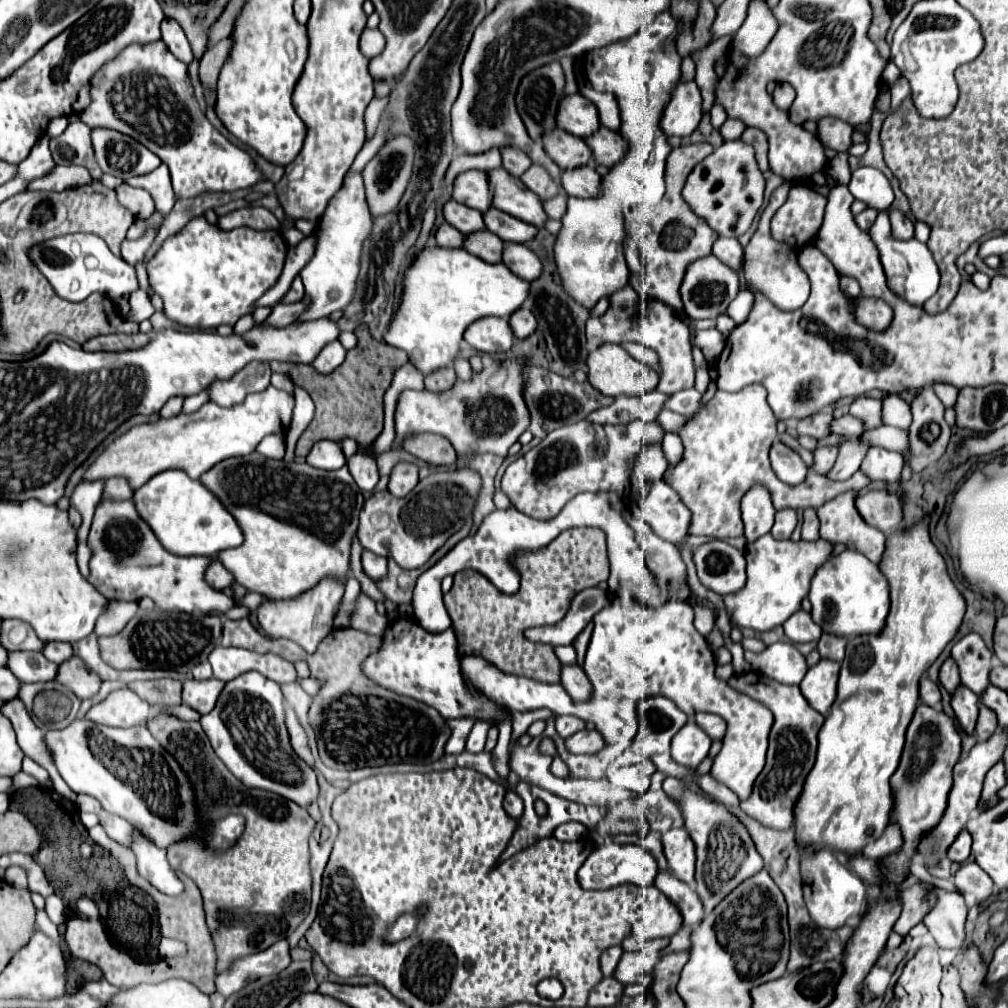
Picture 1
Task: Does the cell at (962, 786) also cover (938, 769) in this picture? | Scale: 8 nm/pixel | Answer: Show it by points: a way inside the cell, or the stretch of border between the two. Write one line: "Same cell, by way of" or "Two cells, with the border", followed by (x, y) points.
Two cells, with the border (916, 851), (916, 843), (922, 839), (923, 834), (934, 829), (943, 817), (947, 807), (948, 795), (953, 785), (952, 771), (961, 756)

